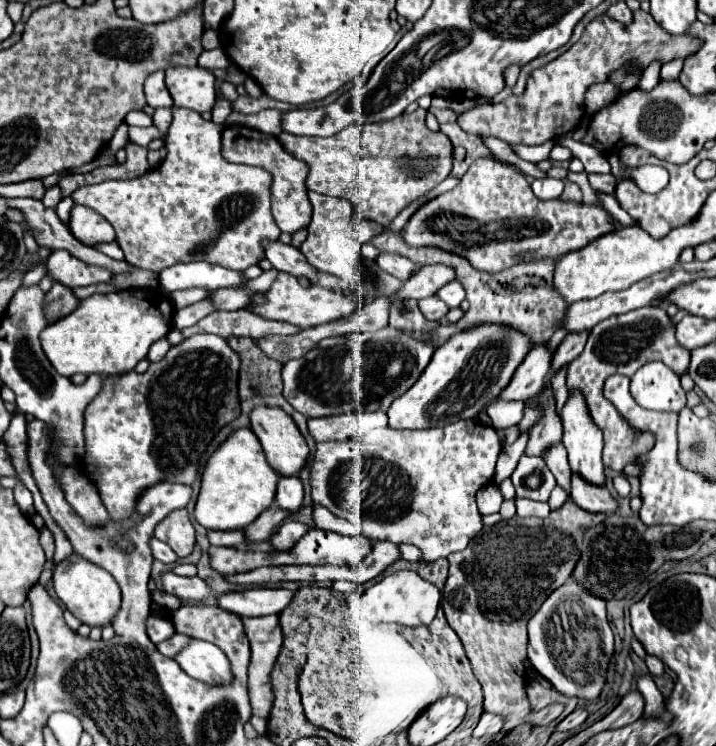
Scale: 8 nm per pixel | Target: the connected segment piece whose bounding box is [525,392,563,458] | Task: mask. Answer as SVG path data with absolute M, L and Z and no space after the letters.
M543 392L539 396L539 402L543 404L543 420L539 424L535 424L529 432L529 442L527 442L527 456L539 456L543 458L545 452L551 446L561 444L561 436L563 436L563 428L561 428L561 420L555 412L555 400L549 392Z

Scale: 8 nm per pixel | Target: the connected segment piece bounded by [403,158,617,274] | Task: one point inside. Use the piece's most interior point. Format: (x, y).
(492, 218)

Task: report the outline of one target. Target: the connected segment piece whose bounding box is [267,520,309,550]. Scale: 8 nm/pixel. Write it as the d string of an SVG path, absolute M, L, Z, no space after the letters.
M289 520L285 522L267 542L273 546L273 550L289 550L295 546L295 542L307 532L309 528L301 522L295 522L295 520Z

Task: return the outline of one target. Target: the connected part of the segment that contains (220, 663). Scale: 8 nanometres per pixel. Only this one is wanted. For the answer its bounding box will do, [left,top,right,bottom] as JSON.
[175,638,231,686]

